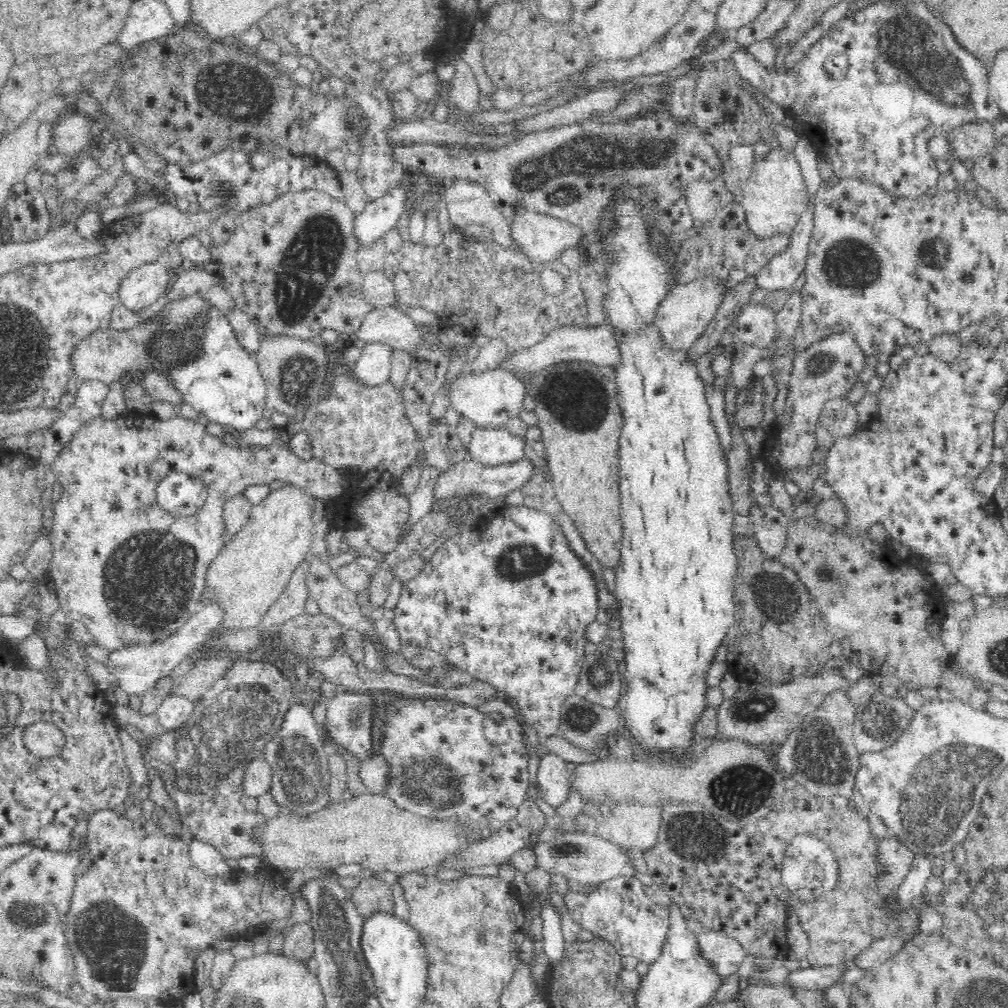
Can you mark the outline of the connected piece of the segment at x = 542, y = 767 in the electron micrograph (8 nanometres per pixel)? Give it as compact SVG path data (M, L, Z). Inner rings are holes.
M547 752L539 755L538 774L536 780L539 790L544 794L544 800L553 808L558 808L566 802L569 793L566 762L556 754Z

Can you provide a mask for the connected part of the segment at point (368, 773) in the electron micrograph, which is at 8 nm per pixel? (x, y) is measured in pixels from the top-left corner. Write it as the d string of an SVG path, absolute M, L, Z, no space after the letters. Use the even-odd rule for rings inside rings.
M382 754L374 755L370 760L360 764L360 776L368 793L382 795L389 793L392 767Z

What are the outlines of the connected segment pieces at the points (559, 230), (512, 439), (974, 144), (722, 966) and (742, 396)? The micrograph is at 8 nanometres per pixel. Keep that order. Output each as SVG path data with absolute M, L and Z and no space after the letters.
M530 210L515 214L508 219L508 223L514 246L536 263L553 260L558 265L562 252L568 248L577 248L584 236L584 232L573 224L568 224L568 220Z
M476 430L467 446L467 458L486 466L501 466L524 458L525 439L505 430Z
M960 124L948 137L950 150L959 160L978 162L984 155L989 155L1002 134L996 132L994 124Z
M703 932L698 933L697 938L698 945L700 946L700 952L702 952L702 958L709 961L711 967L722 980L728 977L730 972L736 970L738 964L734 964L734 956L736 956L736 944L730 936L724 936L720 932Z
M754 381L752 392L742 389L736 397L737 406L734 418L742 430L760 427L760 422L762 422L764 416L763 392L762 383Z

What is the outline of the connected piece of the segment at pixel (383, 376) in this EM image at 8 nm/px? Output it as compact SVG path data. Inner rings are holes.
M380 341L362 342L362 353L355 364L355 374L363 384L381 385L389 382L390 359L386 344Z

